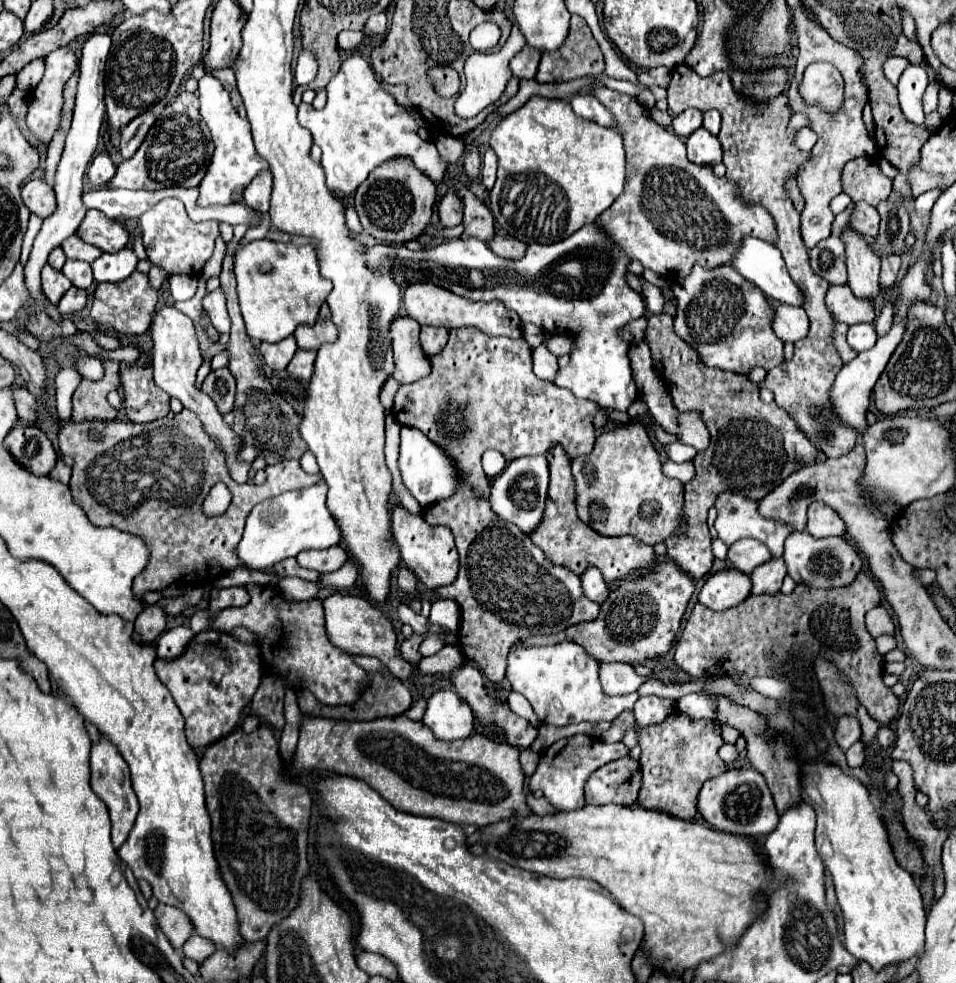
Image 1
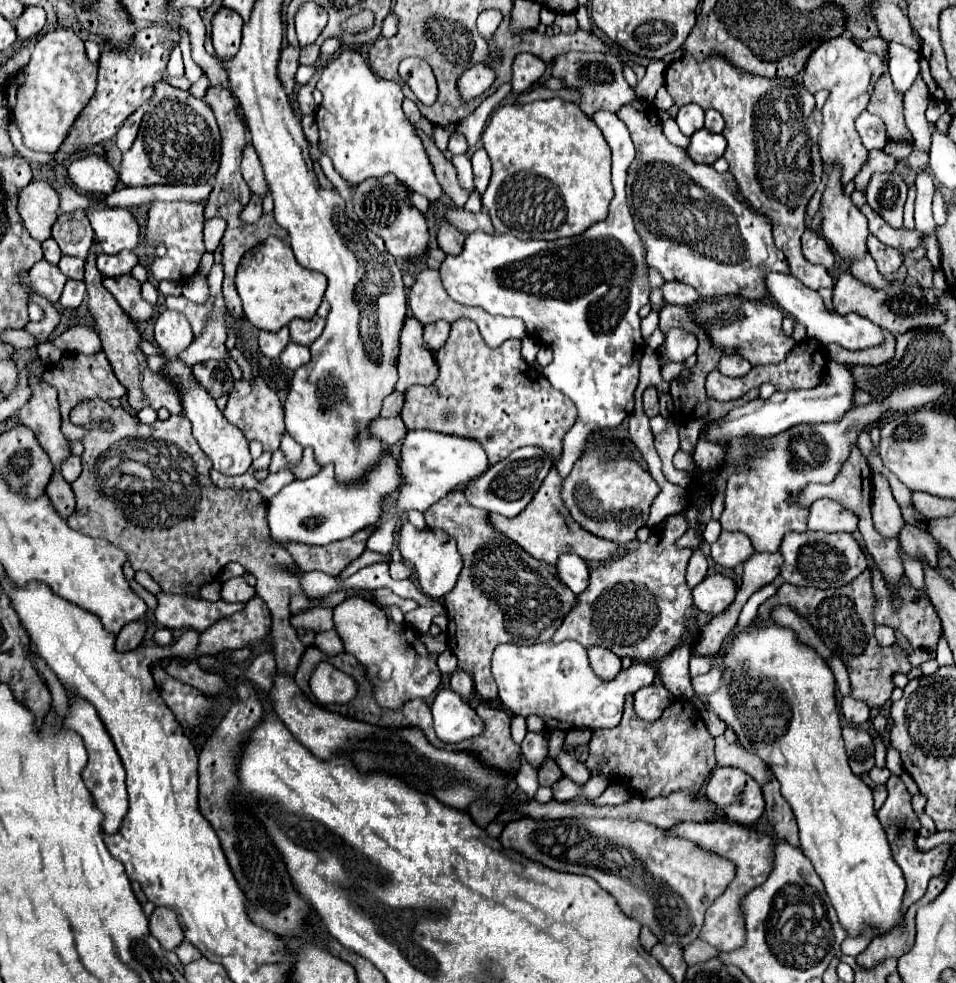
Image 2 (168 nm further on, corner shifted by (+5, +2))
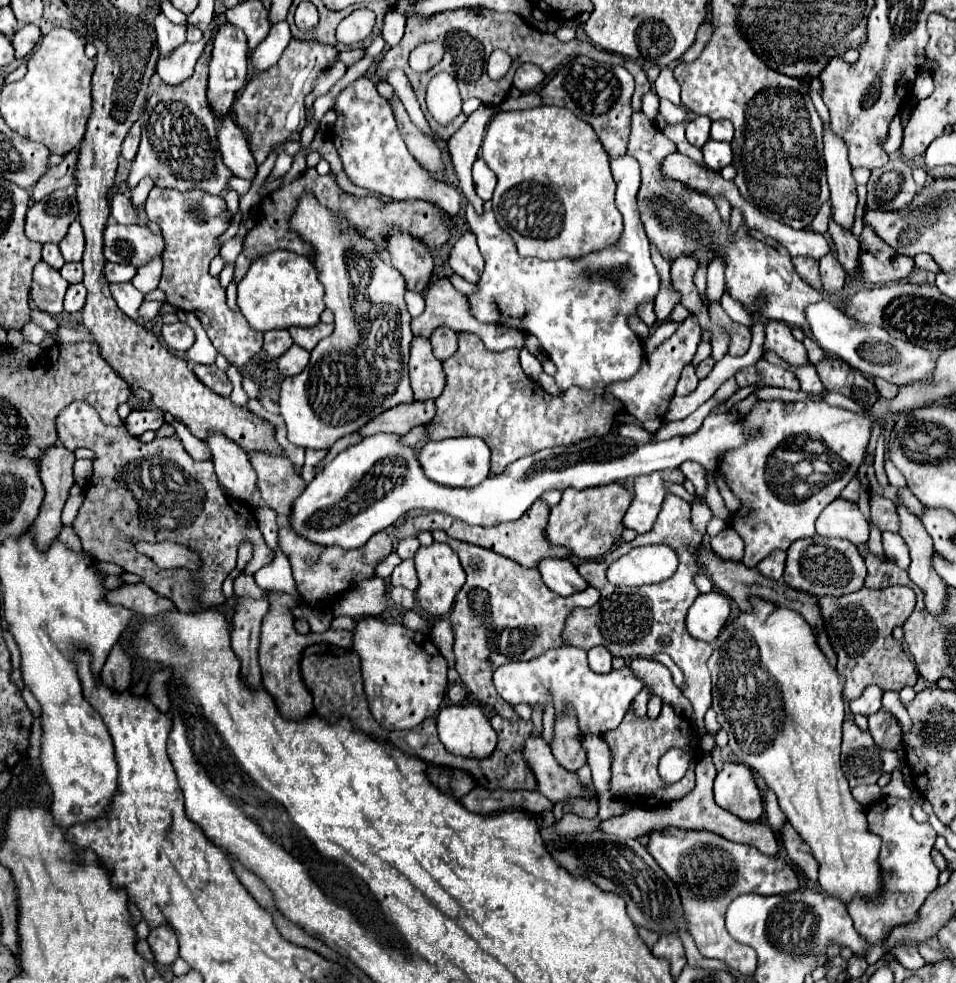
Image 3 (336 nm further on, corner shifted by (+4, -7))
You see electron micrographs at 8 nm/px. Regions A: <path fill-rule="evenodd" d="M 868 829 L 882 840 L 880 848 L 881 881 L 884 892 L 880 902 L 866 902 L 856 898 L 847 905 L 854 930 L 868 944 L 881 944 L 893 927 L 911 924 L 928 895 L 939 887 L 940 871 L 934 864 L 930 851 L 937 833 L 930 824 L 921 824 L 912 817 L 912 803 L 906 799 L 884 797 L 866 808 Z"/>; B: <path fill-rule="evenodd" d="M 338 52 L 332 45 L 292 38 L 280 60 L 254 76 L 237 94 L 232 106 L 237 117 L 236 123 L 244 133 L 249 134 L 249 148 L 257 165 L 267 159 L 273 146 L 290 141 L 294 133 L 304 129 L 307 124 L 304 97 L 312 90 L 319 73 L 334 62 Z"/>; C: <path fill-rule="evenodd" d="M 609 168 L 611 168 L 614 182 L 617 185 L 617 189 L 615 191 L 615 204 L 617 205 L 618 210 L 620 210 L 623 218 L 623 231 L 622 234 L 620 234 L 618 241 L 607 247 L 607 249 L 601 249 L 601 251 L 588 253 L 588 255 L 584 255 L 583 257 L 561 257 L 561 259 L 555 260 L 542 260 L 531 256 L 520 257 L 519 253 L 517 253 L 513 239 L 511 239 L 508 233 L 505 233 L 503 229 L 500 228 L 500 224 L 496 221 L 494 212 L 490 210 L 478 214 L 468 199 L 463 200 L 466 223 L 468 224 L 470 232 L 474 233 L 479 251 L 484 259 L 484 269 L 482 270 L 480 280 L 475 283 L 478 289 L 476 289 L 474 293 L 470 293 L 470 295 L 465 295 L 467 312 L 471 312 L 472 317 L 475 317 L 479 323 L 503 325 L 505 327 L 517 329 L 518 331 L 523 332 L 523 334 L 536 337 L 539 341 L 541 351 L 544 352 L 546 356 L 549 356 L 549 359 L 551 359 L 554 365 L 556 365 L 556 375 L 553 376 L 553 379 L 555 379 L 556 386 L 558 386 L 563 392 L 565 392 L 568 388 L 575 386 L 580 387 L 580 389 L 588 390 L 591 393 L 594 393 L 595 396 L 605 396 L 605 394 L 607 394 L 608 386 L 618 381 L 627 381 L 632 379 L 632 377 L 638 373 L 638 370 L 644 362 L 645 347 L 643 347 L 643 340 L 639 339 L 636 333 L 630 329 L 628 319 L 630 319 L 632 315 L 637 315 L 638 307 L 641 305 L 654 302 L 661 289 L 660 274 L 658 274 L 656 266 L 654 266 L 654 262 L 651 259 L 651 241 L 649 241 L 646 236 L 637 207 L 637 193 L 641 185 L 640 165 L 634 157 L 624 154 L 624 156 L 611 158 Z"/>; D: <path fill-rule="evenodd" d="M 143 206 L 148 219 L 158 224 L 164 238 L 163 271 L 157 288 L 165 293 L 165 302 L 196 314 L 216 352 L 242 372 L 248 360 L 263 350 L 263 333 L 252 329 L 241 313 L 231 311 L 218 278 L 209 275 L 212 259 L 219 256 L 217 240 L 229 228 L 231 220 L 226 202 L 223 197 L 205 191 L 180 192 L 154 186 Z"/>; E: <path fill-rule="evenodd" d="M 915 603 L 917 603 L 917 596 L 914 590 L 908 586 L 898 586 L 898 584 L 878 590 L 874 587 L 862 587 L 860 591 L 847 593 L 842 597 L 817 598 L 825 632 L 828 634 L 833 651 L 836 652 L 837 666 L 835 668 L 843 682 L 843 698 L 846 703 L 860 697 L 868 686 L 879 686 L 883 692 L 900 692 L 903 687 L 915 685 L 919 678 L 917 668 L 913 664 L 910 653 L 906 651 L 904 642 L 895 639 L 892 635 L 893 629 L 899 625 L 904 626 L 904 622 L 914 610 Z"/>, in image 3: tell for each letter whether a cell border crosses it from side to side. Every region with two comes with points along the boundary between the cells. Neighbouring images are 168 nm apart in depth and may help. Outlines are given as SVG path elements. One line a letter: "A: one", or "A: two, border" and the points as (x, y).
A: one
B: one
C: one
D: one
E: one

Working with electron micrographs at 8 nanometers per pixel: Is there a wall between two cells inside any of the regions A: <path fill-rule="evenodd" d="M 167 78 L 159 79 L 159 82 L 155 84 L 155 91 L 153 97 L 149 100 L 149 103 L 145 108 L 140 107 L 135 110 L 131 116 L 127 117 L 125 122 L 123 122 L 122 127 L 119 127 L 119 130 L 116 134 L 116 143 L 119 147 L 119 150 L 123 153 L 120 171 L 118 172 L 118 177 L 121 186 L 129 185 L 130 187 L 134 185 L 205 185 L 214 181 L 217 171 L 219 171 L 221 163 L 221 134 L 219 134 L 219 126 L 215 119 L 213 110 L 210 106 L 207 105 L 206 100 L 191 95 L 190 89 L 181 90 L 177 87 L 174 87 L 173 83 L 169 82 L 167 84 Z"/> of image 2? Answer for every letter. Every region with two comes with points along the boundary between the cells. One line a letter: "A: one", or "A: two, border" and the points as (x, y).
A: two, border (145, 108), (135, 139), (130, 148), (123, 153)

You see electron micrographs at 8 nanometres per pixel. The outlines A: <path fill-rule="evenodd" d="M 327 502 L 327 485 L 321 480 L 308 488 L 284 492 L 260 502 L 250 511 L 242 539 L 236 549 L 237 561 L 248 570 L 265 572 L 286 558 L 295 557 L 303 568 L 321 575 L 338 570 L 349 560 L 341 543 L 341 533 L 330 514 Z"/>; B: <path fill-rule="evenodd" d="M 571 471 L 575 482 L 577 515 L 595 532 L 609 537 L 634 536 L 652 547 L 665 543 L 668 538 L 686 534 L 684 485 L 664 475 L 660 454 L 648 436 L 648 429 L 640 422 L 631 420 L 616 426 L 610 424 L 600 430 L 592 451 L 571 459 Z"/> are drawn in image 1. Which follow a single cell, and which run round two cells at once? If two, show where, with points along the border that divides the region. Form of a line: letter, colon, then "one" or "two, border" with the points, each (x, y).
A: two, border (339, 544), (321, 549), (304, 549), (295, 557)
B: one

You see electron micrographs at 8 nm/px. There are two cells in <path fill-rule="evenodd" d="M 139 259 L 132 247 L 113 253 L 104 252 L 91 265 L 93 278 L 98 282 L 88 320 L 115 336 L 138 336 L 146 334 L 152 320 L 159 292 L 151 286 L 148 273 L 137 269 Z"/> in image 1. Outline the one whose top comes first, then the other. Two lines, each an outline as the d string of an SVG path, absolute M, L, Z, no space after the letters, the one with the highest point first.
M130 246L118 252L104 252L91 265L93 278L98 283L121 282L137 269L138 261Z
M134 270L128 278L118 283L99 283L94 292L88 320L115 336L138 336L146 334L152 320L155 305L158 303L159 292L151 286L148 273Z

